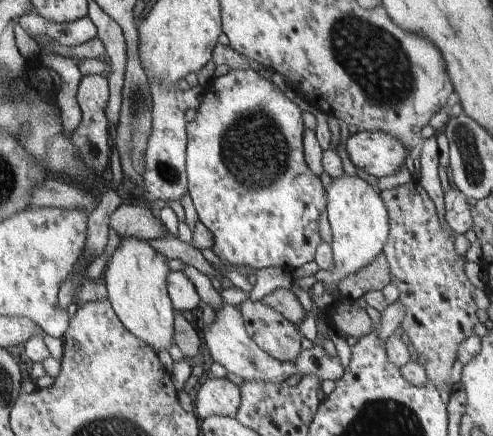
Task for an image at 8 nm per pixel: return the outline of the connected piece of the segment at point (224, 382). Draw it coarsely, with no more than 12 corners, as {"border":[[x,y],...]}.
{"border":[[226,377],[207,379],[196,393],[202,419],[235,417],[240,385]]}

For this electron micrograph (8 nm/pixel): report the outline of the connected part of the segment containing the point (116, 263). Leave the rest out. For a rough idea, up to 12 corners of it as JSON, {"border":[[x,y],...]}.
{"border":[[122,237],[105,267],[108,298],[157,352],[175,343],[168,258]]}

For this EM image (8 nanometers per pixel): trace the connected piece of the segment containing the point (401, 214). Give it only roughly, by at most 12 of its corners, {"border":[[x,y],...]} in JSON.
{"border":[[416,177],[380,195],[398,333],[449,392],[473,286]]}

